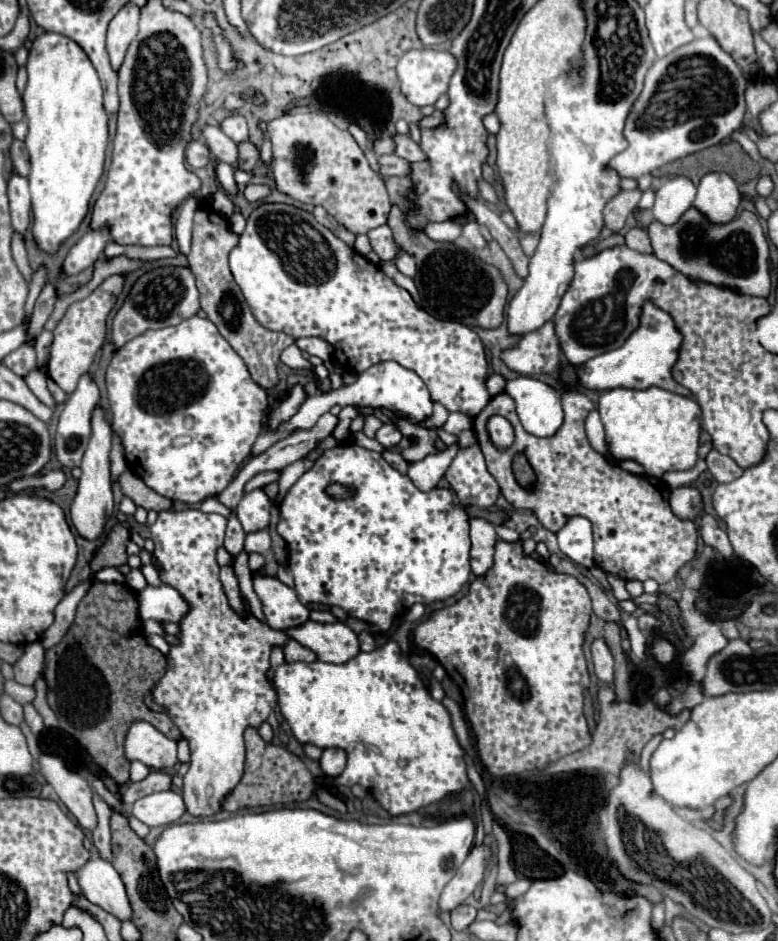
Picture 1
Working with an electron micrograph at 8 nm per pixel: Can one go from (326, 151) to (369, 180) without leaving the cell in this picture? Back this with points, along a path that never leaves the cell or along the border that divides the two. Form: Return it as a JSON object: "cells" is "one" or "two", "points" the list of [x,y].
{"cells":"one","points":[[331,163]]}

